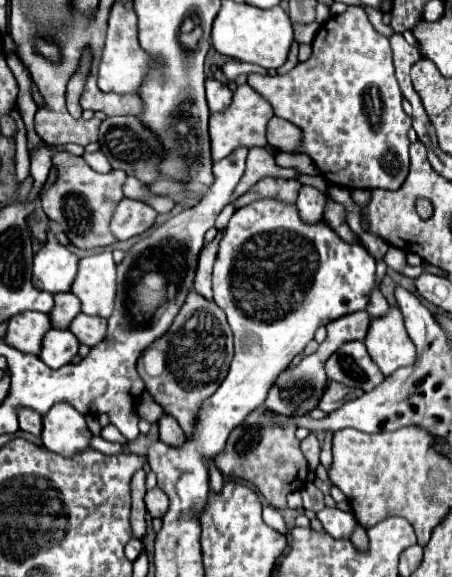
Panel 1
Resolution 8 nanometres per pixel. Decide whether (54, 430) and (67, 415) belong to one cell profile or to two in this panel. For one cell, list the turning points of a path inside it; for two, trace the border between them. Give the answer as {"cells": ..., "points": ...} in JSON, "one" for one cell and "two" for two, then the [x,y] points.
{"cells":"one","points":[[57,421]]}

